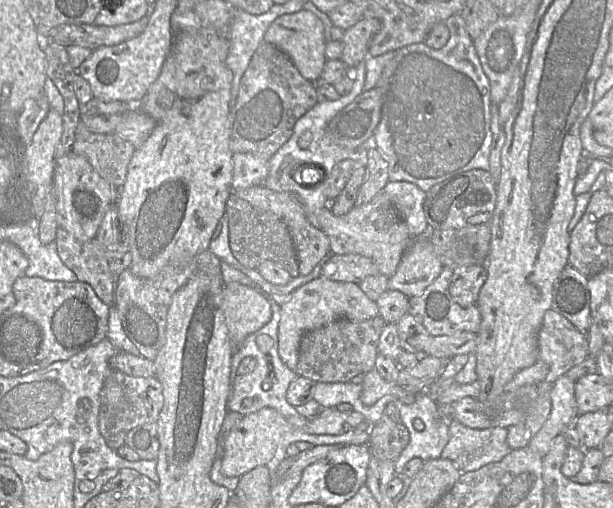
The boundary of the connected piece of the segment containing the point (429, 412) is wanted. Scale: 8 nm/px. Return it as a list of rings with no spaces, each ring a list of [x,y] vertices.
[[[428,393],[416,394],[414,403],[401,404],[399,412],[409,432],[409,442],[395,462],[397,475],[412,458],[420,458],[423,462],[440,458],[449,440],[448,420]]]

